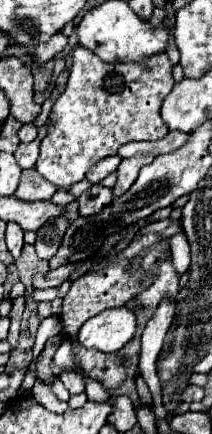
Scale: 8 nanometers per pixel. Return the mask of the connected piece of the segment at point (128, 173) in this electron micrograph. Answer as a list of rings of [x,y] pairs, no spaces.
[[[134,156],[128,160],[122,160],[118,166],[118,182],[114,186],[114,196],[122,196],[124,192],[130,190],[130,186],[134,184],[134,180],[138,178],[138,172],[142,170],[142,166],[150,164],[152,156]]]

